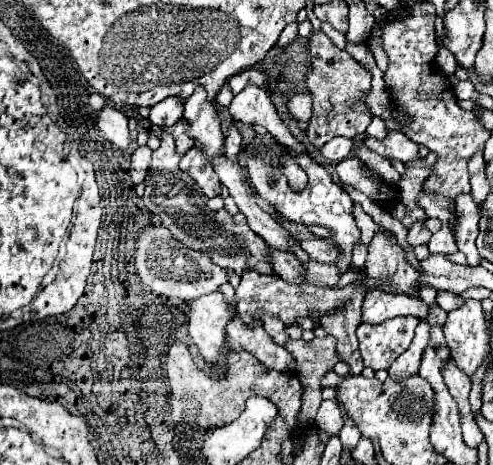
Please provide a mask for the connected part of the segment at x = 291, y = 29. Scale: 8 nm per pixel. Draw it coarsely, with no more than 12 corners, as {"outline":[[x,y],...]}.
{"outline":[[298,22],[288,24],[275,46],[284,48],[297,34]]}

